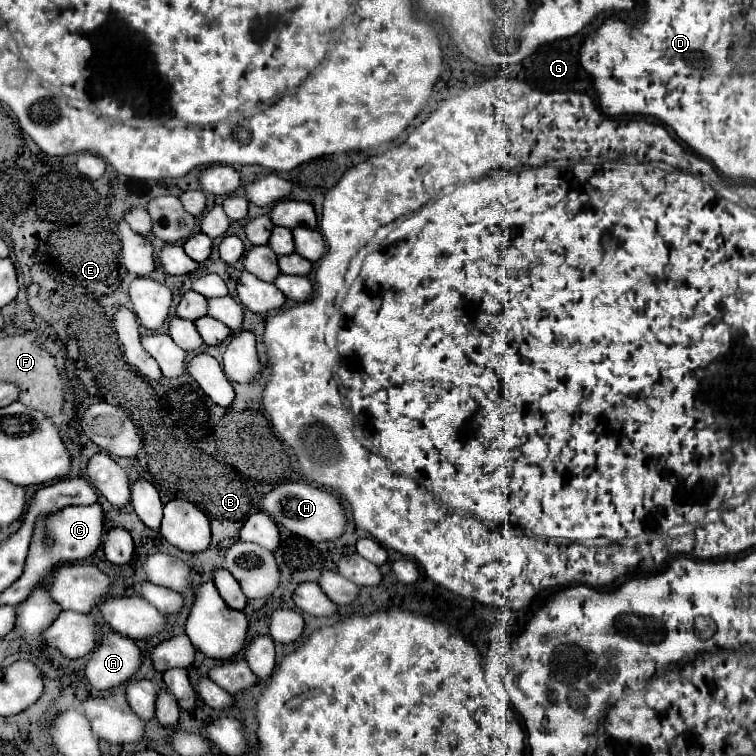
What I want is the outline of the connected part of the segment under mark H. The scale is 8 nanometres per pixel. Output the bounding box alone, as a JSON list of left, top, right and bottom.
[263,482,347,542]

